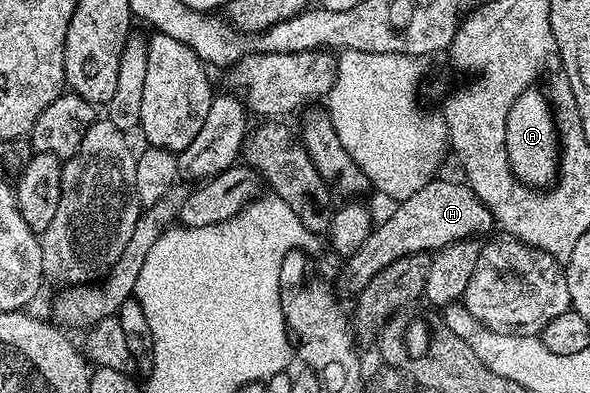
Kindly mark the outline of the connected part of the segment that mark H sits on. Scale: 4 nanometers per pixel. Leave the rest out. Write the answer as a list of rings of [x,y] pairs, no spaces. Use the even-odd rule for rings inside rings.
[[[434,177],[423,189],[411,193],[411,197],[400,200],[397,207],[385,220],[374,226],[372,233],[359,245],[359,253],[355,253],[340,265],[341,272],[337,275],[335,291],[338,296],[356,297],[360,291],[371,285],[371,277],[391,261],[395,261],[404,255],[416,253],[436,253],[448,243],[458,243],[464,239],[488,236],[489,230],[494,230],[495,224],[492,213],[475,197],[475,193],[468,183],[453,179],[441,179]]]

